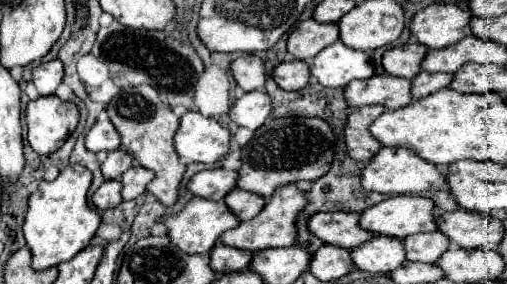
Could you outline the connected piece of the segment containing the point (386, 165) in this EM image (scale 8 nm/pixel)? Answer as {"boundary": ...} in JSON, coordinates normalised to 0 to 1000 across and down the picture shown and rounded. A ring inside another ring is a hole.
{"boundary":[[[755,514],[744,549],[728,563],[728,577],[712,599],[712,655],[728,676],[751,676],[751,683],[822,683],[846,662],[874,662],[878,641],[870,641],[870,613],[862,613],[862,592],[822,542],[815,542],[803,521],[763,521]]]}

